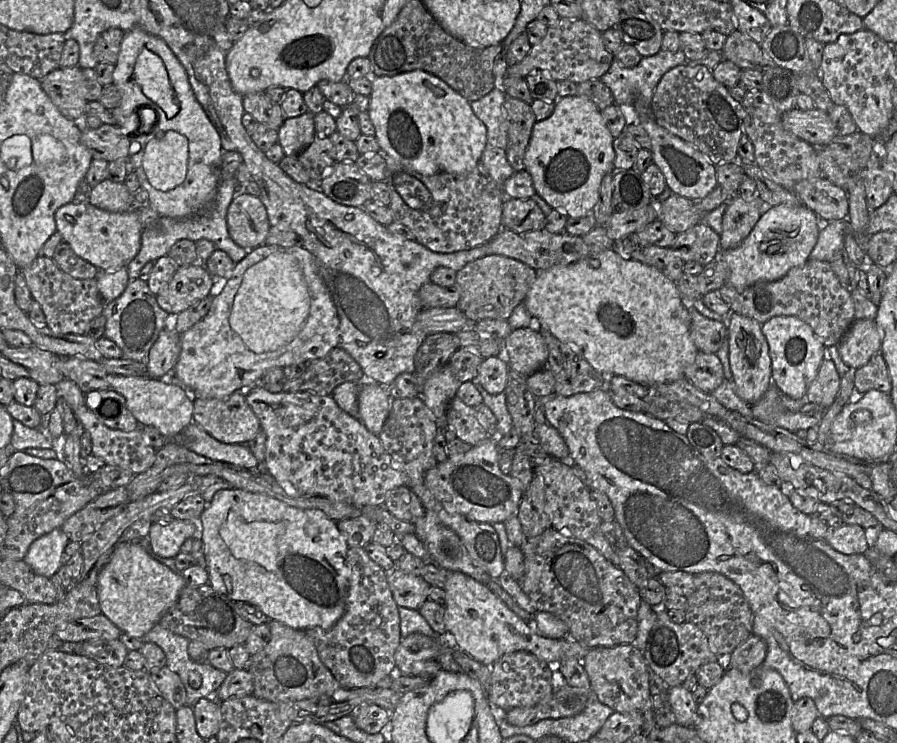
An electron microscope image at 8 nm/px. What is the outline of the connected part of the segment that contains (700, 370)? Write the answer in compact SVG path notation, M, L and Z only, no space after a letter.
M702 351L697 353L694 363L685 369L685 378L707 394L711 394L725 379L717 354Z

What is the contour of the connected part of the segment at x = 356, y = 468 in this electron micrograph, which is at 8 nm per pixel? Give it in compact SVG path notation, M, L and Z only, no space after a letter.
M260 384L246 391L246 401L259 419L266 435L263 470L270 474L294 498L326 497L337 503L356 508L383 506L390 491L409 486L409 478L394 467L391 456L359 418L339 408L332 396L318 396L312 392L271 393Z

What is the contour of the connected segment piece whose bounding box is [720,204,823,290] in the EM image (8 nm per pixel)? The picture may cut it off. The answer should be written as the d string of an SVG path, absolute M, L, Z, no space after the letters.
M776 205L766 211L758 220L750 234L735 248L720 253L729 268L728 284L743 290L759 281L775 281L785 276L794 267L802 266L809 259L815 247L822 221L805 205Z

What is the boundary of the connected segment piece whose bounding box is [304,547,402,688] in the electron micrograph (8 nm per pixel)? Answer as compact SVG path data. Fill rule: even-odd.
M349 547L345 563L350 569L345 613L329 629L313 627L304 631L312 639L322 663L331 671L342 687L377 688L379 682L391 677L396 666L394 655L402 640L398 605L394 601L388 585L387 572L373 562L363 548Z

